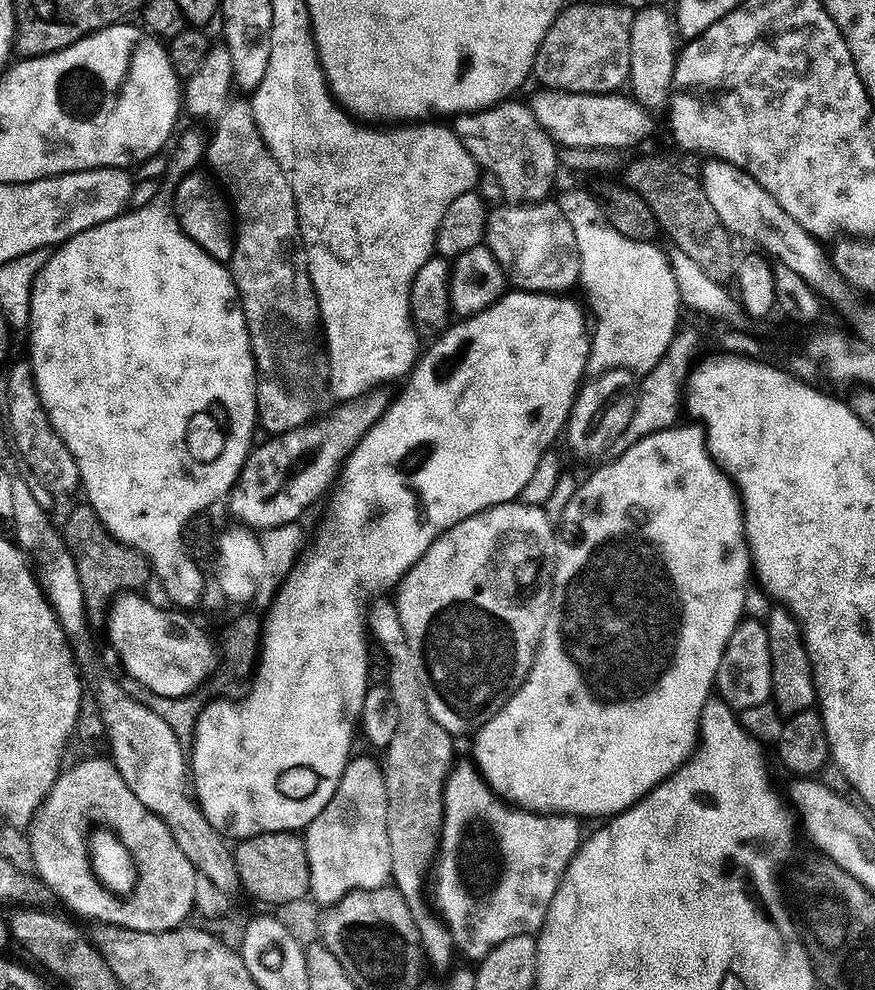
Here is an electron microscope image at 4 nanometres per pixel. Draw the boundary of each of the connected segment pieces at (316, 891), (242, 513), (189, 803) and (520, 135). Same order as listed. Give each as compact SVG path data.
M353 758L326 810L306 829L310 858L311 899L323 906L337 904L351 892L389 887L392 878L388 799L383 767L372 760Z
M375 390L357 400L337 403L329 416L321 415L303 428L272 436L261 448L259 445L245 462L230 493L232 512L240 519L237 521L253 530L303 521L304 512L310 511L324 495L324 499L329 495L344 463L354 454L362 438L388 413L390 396L384 392Z
M104 680L97 686L94 704L104 723L106 744L112 747L110 759L122 778L126 778L126 786L134 790L138 802L170 826L178 846L182 846L182 854L190 858L199 875L210 878L210 882L224 893L237 891L240 875L233 849L229 841L210 826L199 803L190 795L190 764L186 759L185 745L155 710L147 703L139 704L134 697L127 696L112 680Z
M505 102L484 112L461 116L455 121L454 131L483 171L494 174L502 182L509 205L543 204L551 197L548 195L556 184L556 171L562 168L558 145L542 130L531 107L516 103Z

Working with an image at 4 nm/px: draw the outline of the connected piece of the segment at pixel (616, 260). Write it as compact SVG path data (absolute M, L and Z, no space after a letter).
M572 188L558 197L558 203L562 214L566 214L566 222L570 222L570 227L574 229L574 238L578 238L580 284L588 295L587 307L590 312L592 307L591 315L594 317L594 331L591 333L592 352L588 356L587 375L592 378L607 372L631 372L640 378L650 375L670 350L680 328L680 291L672 264L668 260L668 252L656 248L655 243L643 244L630 238L622 238L618 230L608 225L608 219L600 208L600 201L593 193L591 196L580 188Z

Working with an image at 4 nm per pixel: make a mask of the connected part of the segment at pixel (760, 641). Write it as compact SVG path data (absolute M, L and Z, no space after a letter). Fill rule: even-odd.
M745 619L735 630L726 646L726 654L722 658L722 666L716 675L715 691L719 699L728 704L733 712L739 714L746 710L754 710L754 706L762 706L772 700L774 674L770 662L770 638L767 627L761 621Z

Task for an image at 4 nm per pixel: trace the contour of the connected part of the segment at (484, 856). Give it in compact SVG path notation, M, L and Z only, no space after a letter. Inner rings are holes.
M463 762L457 763L448 776L448 785L444 791L444 833L440 839L440 854L438 857L438 867L434 872L434 888L436 884L436 900L440 903L438 907L439 915L445 924L448 925L452 935L452 943L455 951L464 956L469 956L473 962L485 960L491 952L502 942L507 942L509 938L518 938L519 936L531 936L539 933L543 928L550 906L560 889L560 883L564 881L564 875L568 873L568 868L572 865L572 860L580 851L582 835L580 836L579 819L570 816L541 816L535 812L525 812L503 800L501 800L485 783L484 777L480 775L480 769L475 763Z

